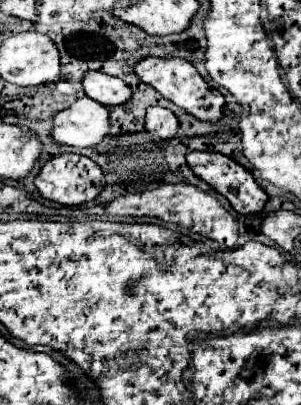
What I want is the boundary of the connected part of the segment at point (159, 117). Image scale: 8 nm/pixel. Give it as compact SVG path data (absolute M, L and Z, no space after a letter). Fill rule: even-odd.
M153 106L147 110L145 130L153 136L159 136L159 138L171 138L179 132L179 120L171 110L161 108L161 106Z

